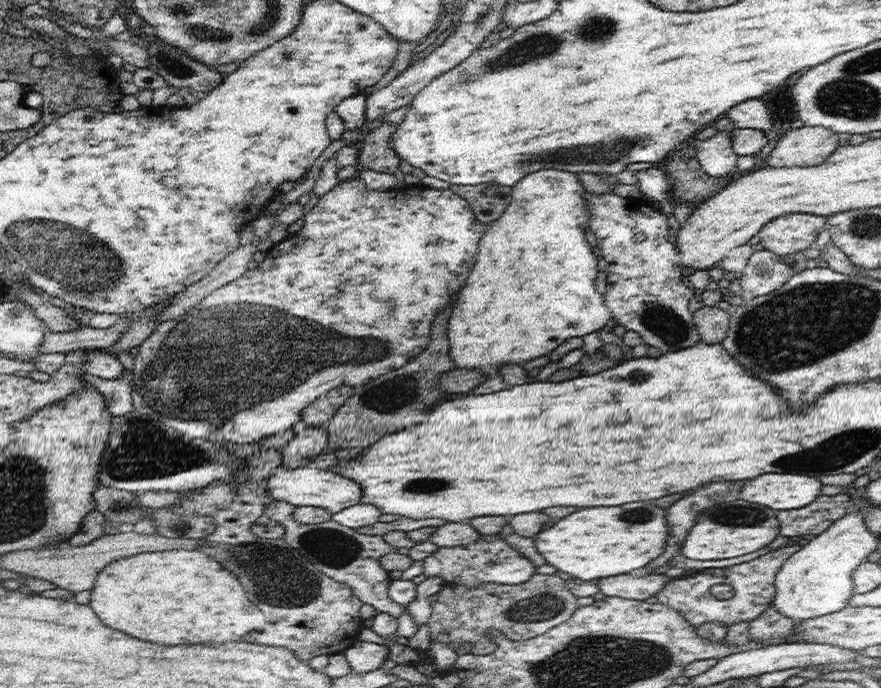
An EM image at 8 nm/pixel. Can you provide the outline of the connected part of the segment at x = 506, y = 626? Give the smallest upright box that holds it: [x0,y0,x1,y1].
[427,573,579,655]

